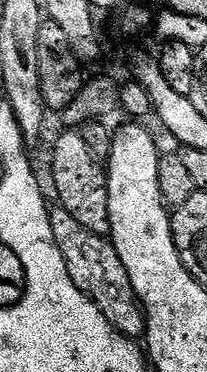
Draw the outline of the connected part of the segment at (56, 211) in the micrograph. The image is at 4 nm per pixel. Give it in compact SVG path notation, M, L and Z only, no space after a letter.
M60 207L51 209L53 223L53 239L57 247L61 247L61 255L65 259L65 267L69 271L69 279L77 283L83 293L95 301L106 319L124 337L139 339L147 329L146 317L137 302L129 271L125 271L125 263L121 263L121 255L117 255L115 244L110 236L94 234L88 228L77 223L69 211Z

